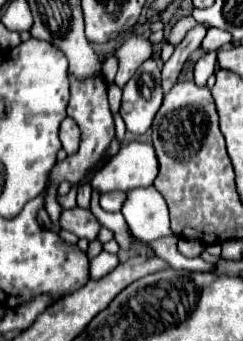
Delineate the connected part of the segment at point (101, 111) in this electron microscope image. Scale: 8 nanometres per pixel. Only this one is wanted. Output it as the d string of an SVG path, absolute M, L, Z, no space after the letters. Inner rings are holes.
M71 75L71 101L67 107L67 115L73 117L77 121L77 125L81 127L81 145L77 149L77 153L67 155L63 161L57 161L57 165L53 165L53 169L49 171L49 181L45 187L45 211L49 213L51 219L51 231L59 233L61 225L57 225L59 215L63 211L63 207L57 201L57 187L63 181L69 181L71 185L79 183L83 177L87 177L91 171L101 169L109 157L107 157L107 149L115 137L115 121L113 121L113 113L109 109L109 101L107 101L107 85L101 77L91 77L85 81L77 81ZM93 165L93 167L91 167Z

